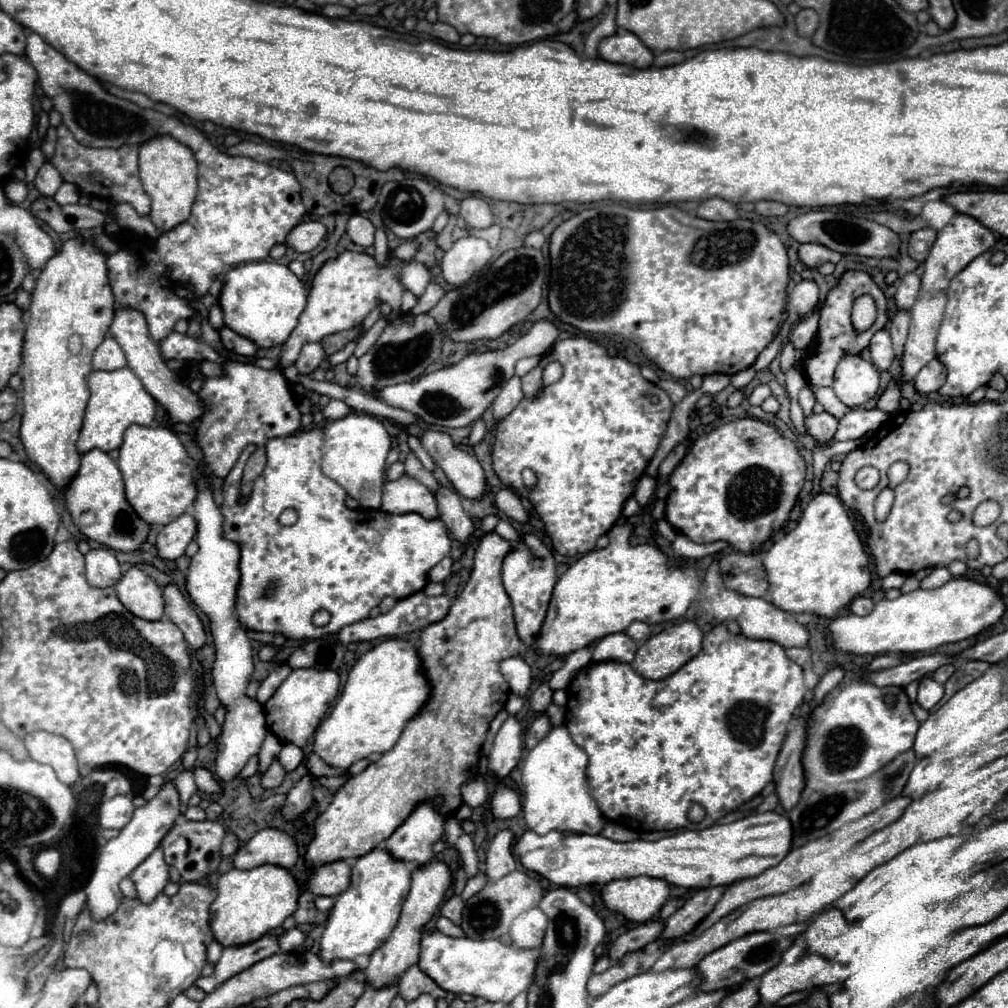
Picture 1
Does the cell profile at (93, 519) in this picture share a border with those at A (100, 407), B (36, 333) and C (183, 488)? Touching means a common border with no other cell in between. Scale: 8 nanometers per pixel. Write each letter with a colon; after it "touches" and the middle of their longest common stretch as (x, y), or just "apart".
A: touches (95, 448)
B: touches (74, 476)
C: touches (128, 500)

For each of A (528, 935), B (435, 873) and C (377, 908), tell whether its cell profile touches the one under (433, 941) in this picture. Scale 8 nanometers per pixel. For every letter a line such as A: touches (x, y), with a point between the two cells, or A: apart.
A: touches (525, 948)
B: touches (419, 947)
C: apart

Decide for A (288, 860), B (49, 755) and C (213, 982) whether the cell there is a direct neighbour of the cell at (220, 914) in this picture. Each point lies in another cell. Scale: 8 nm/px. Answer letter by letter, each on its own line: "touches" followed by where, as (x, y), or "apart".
A: touches (260, 865)
B: apart
C: touches (248, 943)

